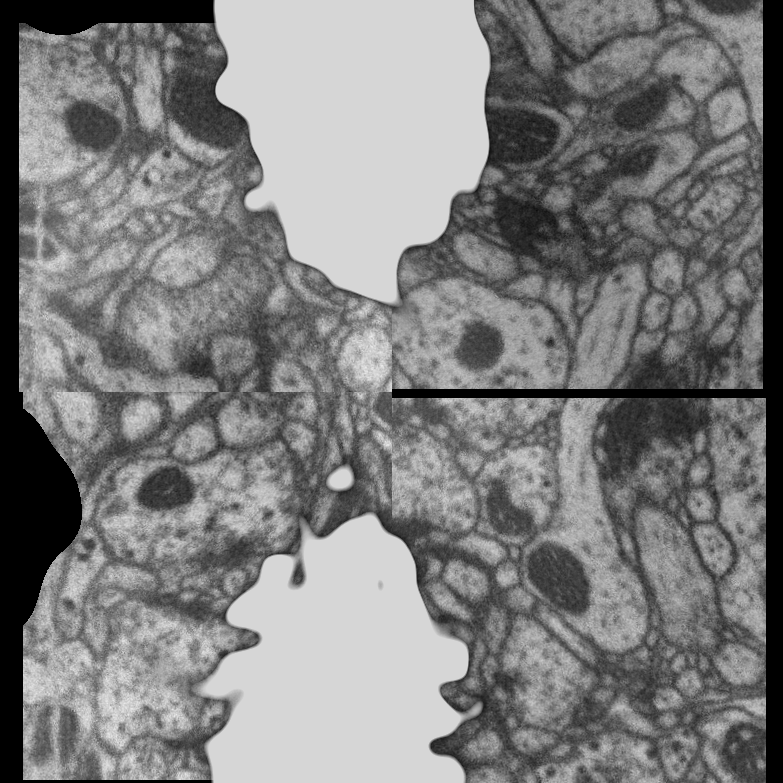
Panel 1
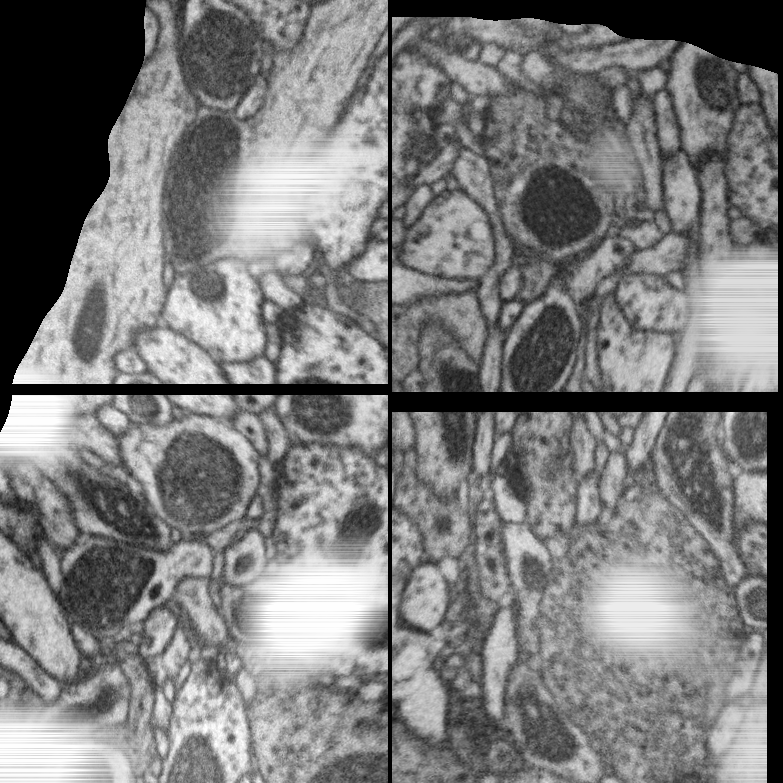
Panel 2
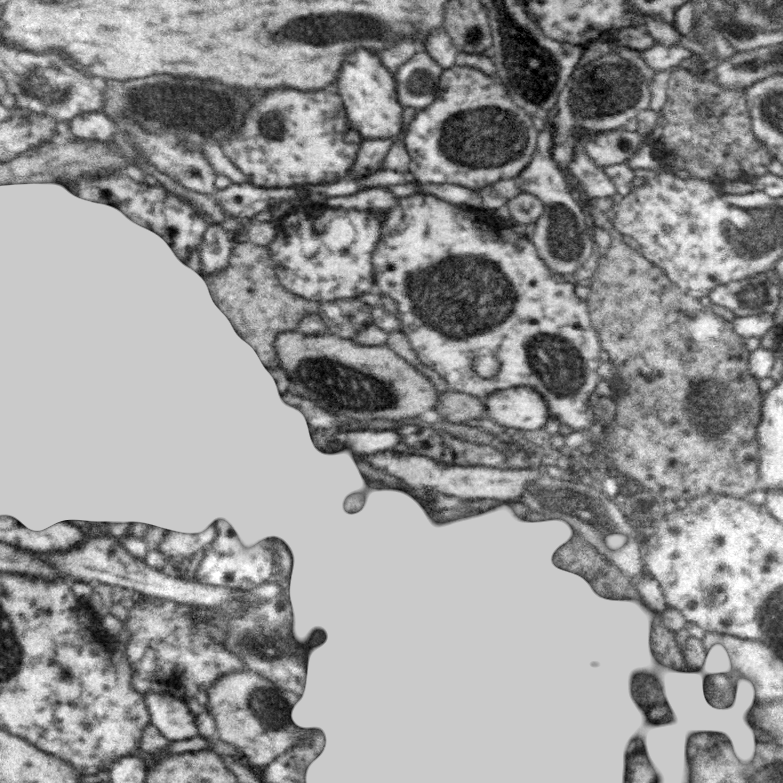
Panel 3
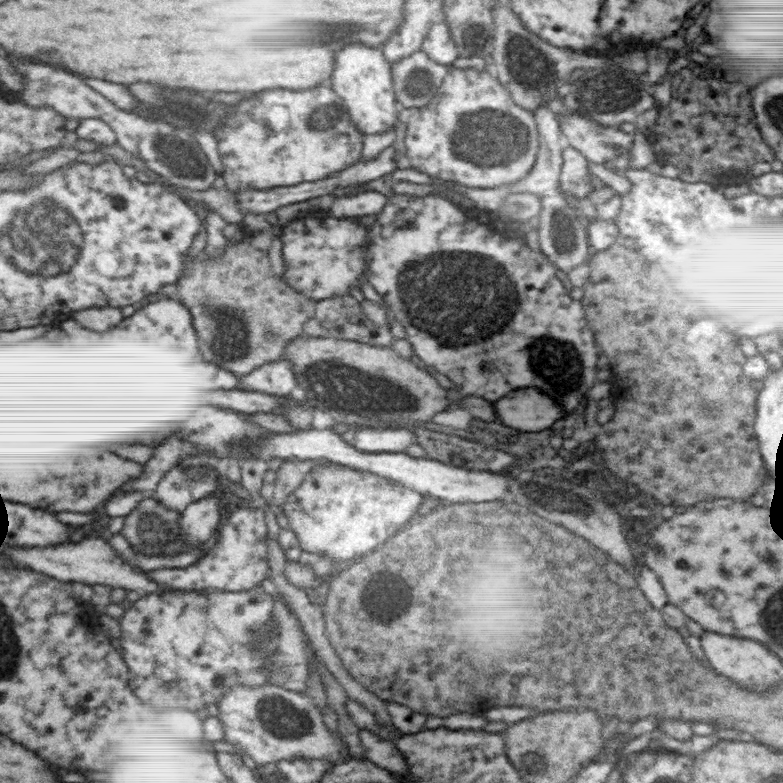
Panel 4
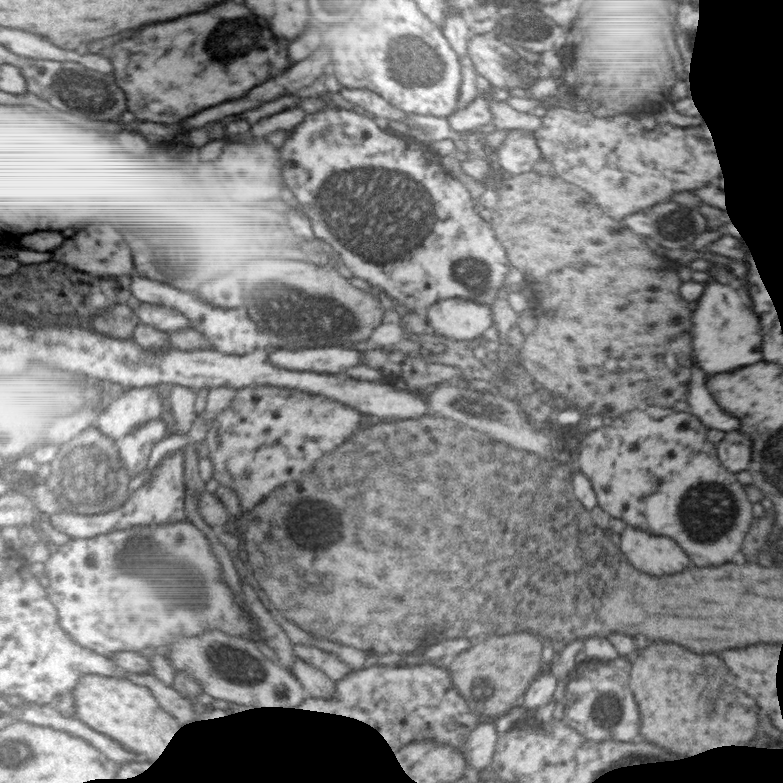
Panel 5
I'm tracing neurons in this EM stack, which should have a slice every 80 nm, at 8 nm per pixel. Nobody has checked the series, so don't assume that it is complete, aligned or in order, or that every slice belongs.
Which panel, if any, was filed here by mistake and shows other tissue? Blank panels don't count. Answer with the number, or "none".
1

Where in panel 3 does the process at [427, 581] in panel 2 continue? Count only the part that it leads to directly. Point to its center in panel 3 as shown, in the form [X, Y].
[522, 409]

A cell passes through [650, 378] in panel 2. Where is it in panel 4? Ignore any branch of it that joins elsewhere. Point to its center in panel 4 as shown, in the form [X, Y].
[238, 563]

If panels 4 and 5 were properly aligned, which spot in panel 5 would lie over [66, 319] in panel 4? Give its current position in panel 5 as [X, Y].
[2, 238]

